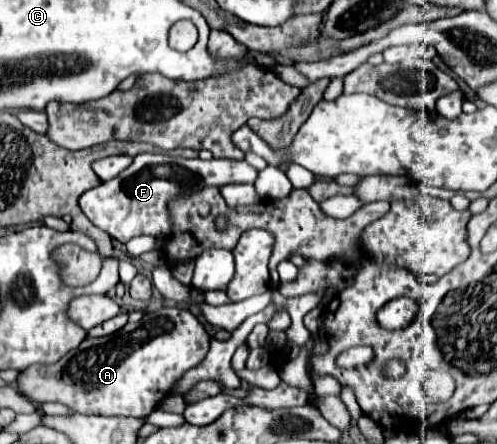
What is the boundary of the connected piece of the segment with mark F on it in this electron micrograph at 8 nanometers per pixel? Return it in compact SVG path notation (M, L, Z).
M140 153L134 157L132 165L124 169L116 179L100 183L98 187L86 191L80 197L82 213L100 229L104 229L110 237L118 239L120 243L128 243L132 237L138 235L154 235L162 237L168 235L168 209L166 203L178 191L194 191L204 185L226 185L226 183L256 183L258 169L248 165L244 159L184 159L172 155L158 155L158 153Z

